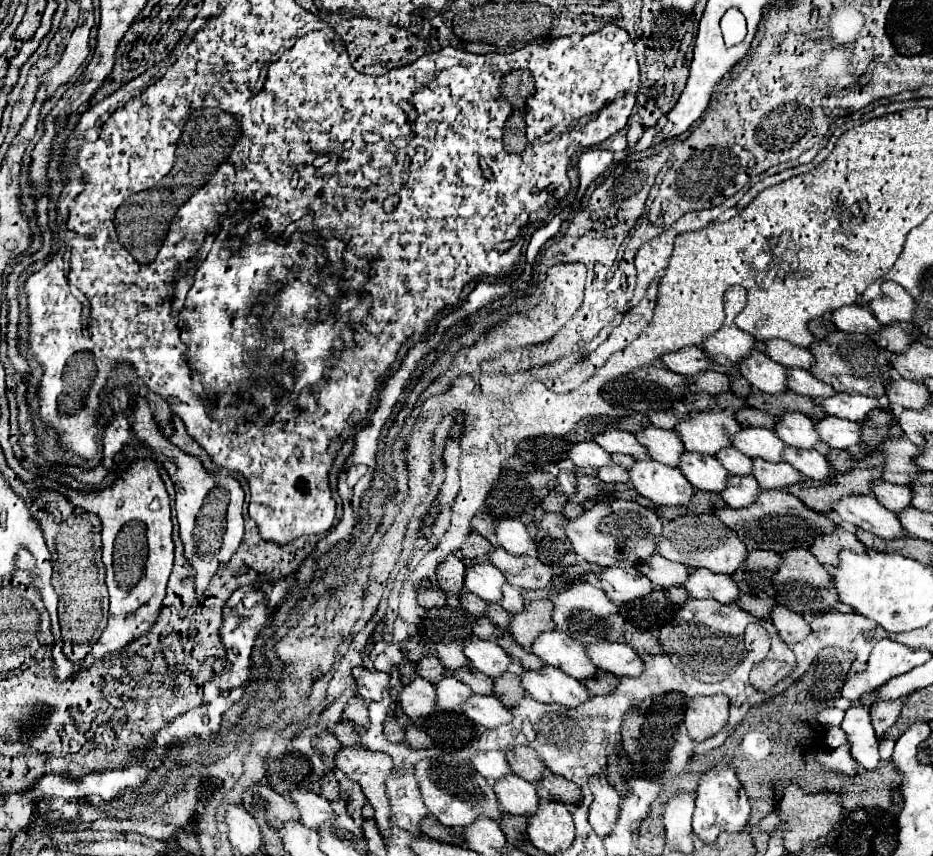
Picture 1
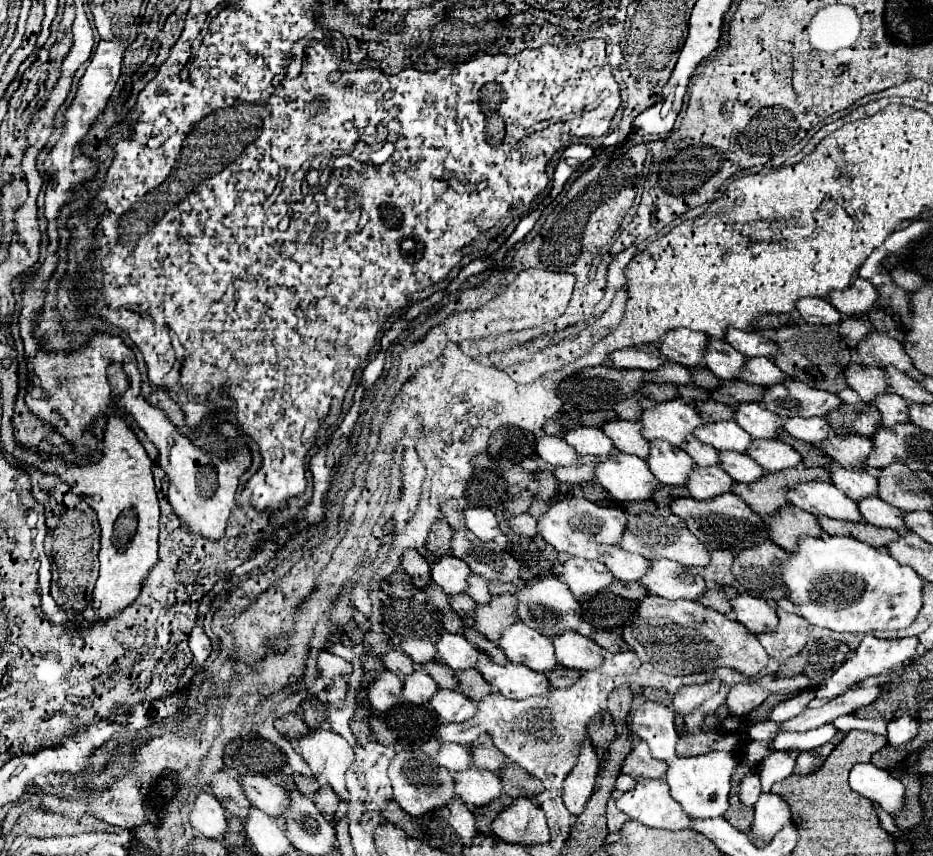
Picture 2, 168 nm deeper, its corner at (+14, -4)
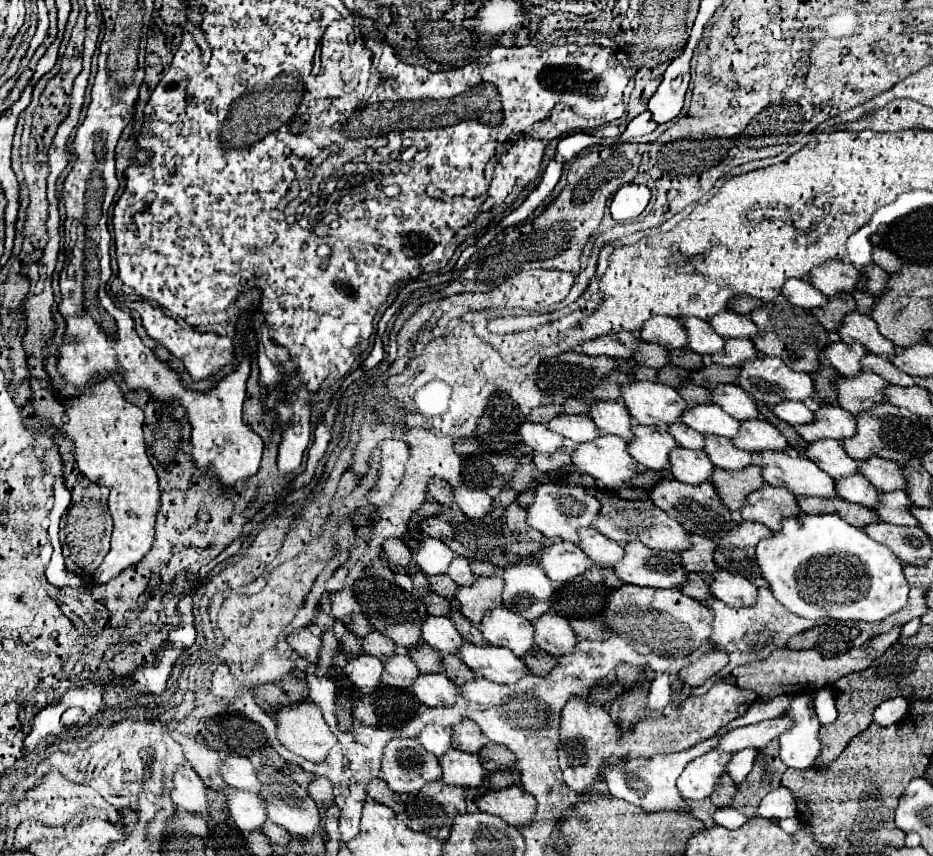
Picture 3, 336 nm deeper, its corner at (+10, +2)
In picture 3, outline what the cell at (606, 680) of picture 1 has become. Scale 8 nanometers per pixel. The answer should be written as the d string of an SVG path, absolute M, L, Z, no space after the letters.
M535 648L523 656L523 662L531 670L531 674L547 674L555 666L555 658L551 658L543 650L535 650Z

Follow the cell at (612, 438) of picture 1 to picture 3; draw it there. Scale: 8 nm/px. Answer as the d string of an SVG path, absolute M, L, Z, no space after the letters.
M577 414L577 416L555 416L549 422L545 422L545 426L557 434L561 434L563 438L569 438L573 442L589 442L593 438L597 438L599 430L593 424L593 420L587 414Z

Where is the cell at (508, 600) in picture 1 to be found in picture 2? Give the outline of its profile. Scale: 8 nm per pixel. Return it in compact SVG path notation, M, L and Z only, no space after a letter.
M473 574L469 578L469 592L467 592L477 604L489 604L491 602L491 594L487 588L487 580L483 580L481 576Z

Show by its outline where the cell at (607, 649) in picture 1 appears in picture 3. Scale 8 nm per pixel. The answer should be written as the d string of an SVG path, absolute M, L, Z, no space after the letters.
M543 614L531 622L535 628L535 646L551 656L561 656L573 652L573 642L577 636L569 630L569 622L557 614Z

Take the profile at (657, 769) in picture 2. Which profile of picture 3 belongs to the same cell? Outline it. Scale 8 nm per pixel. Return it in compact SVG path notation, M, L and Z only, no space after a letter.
M719 680L707 694L687 696L677 708L669 704L663 714L649 712L631 728L623 730L603 706L573 696L563 706L559 724L559 766L563 770L565 784L577 794L589 792L593 788L593 780L597 778L597 770L601 770L601 758L649 758L653 754L683 752L717 734L717 730L727 722L743 716L755 700L757 694L753 690L739 690L735 684Z

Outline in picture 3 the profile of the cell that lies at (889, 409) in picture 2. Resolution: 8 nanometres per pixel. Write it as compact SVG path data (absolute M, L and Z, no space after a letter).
M865 368L857 376L843 376L835 382L837 404L851 414L859 414L861 410L869 410L877 402L885 402L883 398L885 380Z

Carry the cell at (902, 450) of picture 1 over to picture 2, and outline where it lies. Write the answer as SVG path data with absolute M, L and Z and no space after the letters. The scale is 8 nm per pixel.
M857 434L831 436L825 442L821 442L821 446L843 468L855 468L855 470L865 470L867 468L865 460L873 452L873 440Z

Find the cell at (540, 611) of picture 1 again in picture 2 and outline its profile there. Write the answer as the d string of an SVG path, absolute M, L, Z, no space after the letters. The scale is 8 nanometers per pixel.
M513 594L493 596L493 600L489 604L477 606L477 610L475 610L477 630L495 644L499 644L503 630L509 628L511 624L515 624L517 620L519 620L517 596L513 596Z

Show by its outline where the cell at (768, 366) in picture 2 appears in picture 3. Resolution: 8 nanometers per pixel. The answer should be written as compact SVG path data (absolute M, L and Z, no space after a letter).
M729 338L725 340L723 352L713 354L711 360L721 366L741 366L741 362L755 356L757 356L757 348L749 338Z

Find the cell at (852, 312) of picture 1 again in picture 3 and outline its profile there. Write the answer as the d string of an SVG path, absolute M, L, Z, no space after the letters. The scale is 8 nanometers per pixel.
M789 278L785 280L785 284L781 286L781 294L785 296L785 300L793 306L801 306L805 310L823 306L827 302L827 296L821 294L817 288L813 288L807 280L803 278Z

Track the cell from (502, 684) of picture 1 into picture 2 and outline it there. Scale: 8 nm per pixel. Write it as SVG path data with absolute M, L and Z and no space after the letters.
M469 668L465 672L455 672L457 680L459 680L459 686L461 686L461 692L475 700L475 702L481 702L489 696L489 684L485 682L485 678L481 676L479 670L475 668Z

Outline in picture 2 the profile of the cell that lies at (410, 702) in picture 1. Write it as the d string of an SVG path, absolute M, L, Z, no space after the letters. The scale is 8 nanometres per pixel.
M383 672L371 686L369 686L369 700L377 712L387 712L395 704L401 702L403 696L403 680L393 672Z

